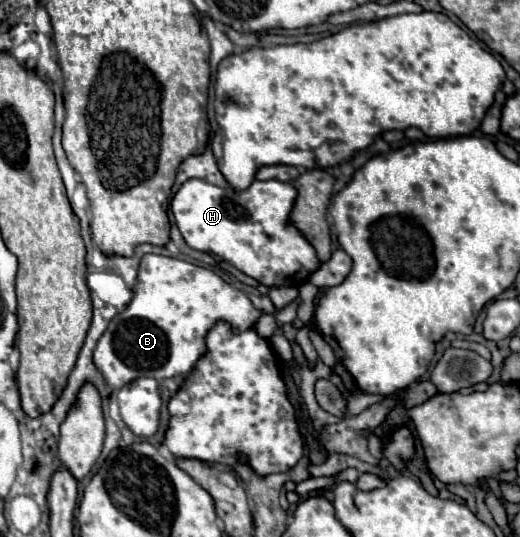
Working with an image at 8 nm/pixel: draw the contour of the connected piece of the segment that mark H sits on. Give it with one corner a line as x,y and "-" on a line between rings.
190,178
174,194
170,210
190,248
214,252
268,288
300,286
320,268
320,260
312,244
290,224
294,200
296,188
290,182
254,180
250,188
240,192
230,186
218,188
206,180

